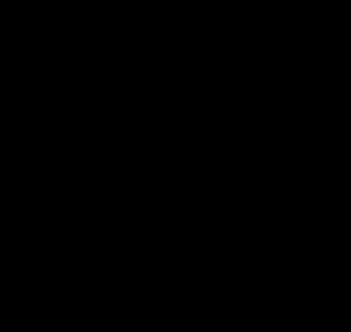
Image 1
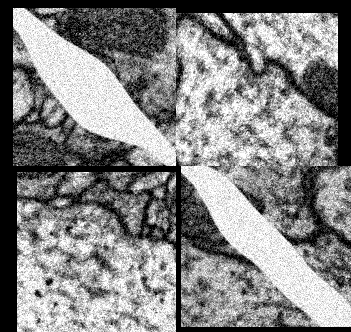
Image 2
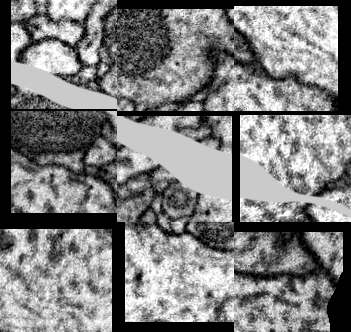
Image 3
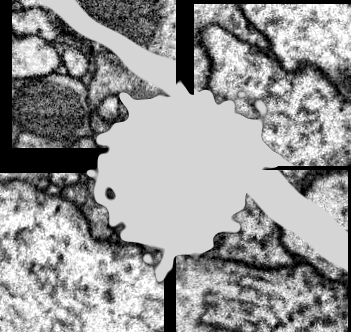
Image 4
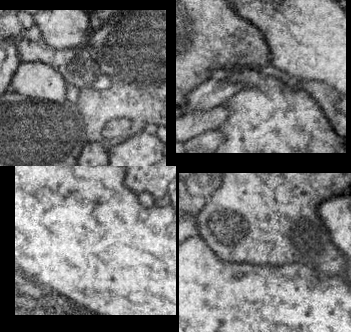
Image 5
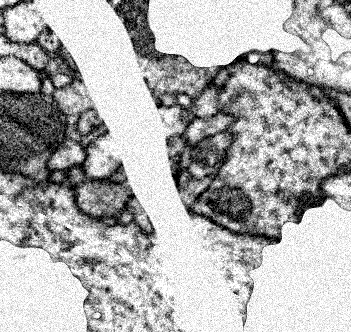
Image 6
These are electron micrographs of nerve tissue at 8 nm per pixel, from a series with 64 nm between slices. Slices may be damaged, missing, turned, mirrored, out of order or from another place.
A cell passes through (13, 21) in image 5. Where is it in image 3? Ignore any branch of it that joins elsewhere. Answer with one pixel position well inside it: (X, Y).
(19, 9)

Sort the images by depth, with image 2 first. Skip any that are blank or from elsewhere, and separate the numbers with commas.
2, 4, 3, 6, 5

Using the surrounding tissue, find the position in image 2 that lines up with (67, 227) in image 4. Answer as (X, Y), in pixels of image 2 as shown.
(96, 224)

